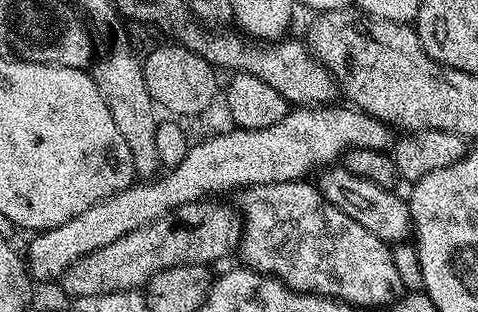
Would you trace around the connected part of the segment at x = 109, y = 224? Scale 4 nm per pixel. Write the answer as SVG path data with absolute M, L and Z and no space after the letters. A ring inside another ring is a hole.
M294 106L287 111L284 119L276 122L276 126L268 126L264 130L234 126L231 132L210 136L199 144L198 141L191 143L188 154L184 154L184 162L175 168L145 182L131 184L96 202L96 206L88 206L84 214L76 214L76 218L60 226L39 231L30 249L24 252L31 277L35 281L57 281L64 270L68 270L72 262L84 258L84 254L92 254L92 250L100 250L100 246L108 246L116 242L116 238L124 238L124 234L140 230L140 226L148 226L148 222L176 210L181 204L195 204L197 200L213 197L213 192L233 193L243 186L306 180L313 168L321 170L341 161L349 148L386 150L391 147L392 129L389 124L353 106L338 107Z

